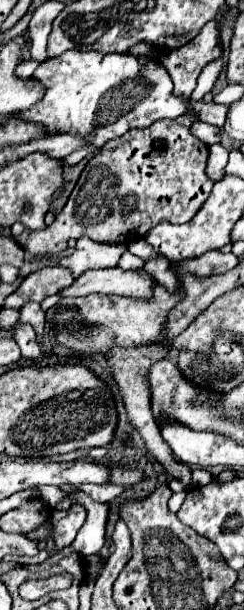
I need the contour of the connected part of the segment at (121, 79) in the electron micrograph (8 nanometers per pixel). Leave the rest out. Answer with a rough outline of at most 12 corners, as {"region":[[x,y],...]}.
{"region":[[66,51],[32,79],[46,95],[16,119],[94,147],[228,105],[172,93],[162,63]]}

